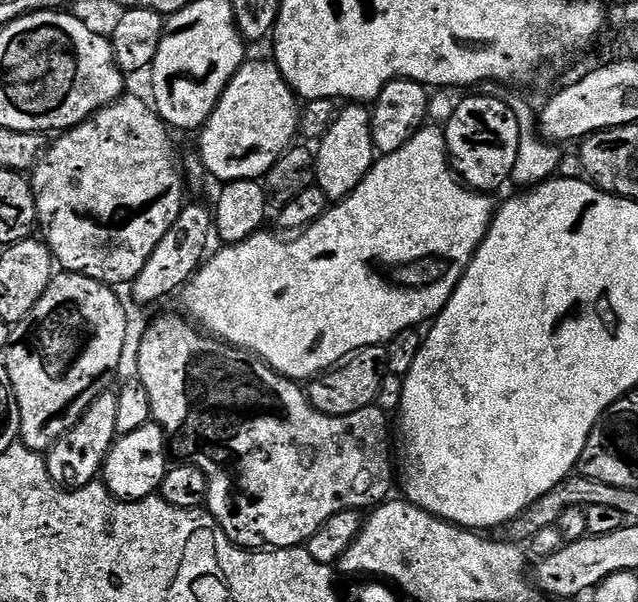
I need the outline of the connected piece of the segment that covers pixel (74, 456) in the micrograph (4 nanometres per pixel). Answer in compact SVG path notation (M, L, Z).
M116 390L101 391L92 405L85 410L83 417L70 429L45 455L45 464L50 477L58 487L76 489L94 482L102 474L107 453L113 448L114 439L118 438L117 420L119 401Z

